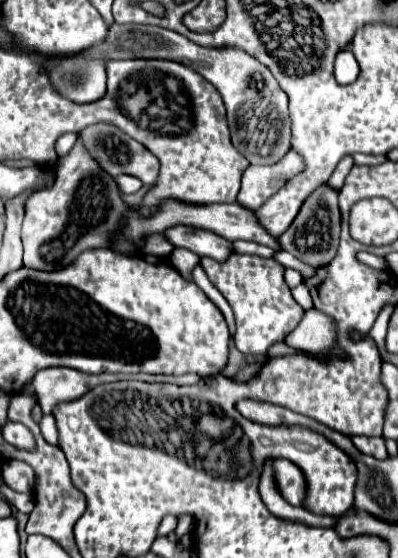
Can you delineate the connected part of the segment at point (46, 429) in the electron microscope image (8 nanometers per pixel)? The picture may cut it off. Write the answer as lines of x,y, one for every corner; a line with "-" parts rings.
44,414
40,420
39,427
42,436
48,443
58,445
58,431
52,414

